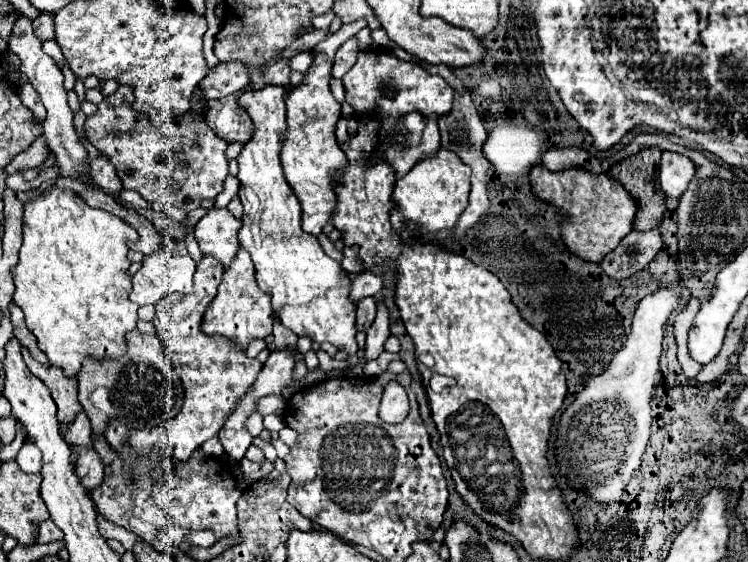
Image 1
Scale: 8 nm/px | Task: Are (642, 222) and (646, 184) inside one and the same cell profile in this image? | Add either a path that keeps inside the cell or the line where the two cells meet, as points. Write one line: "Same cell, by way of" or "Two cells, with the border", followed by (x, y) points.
Same cell, by way of (650, 203)

